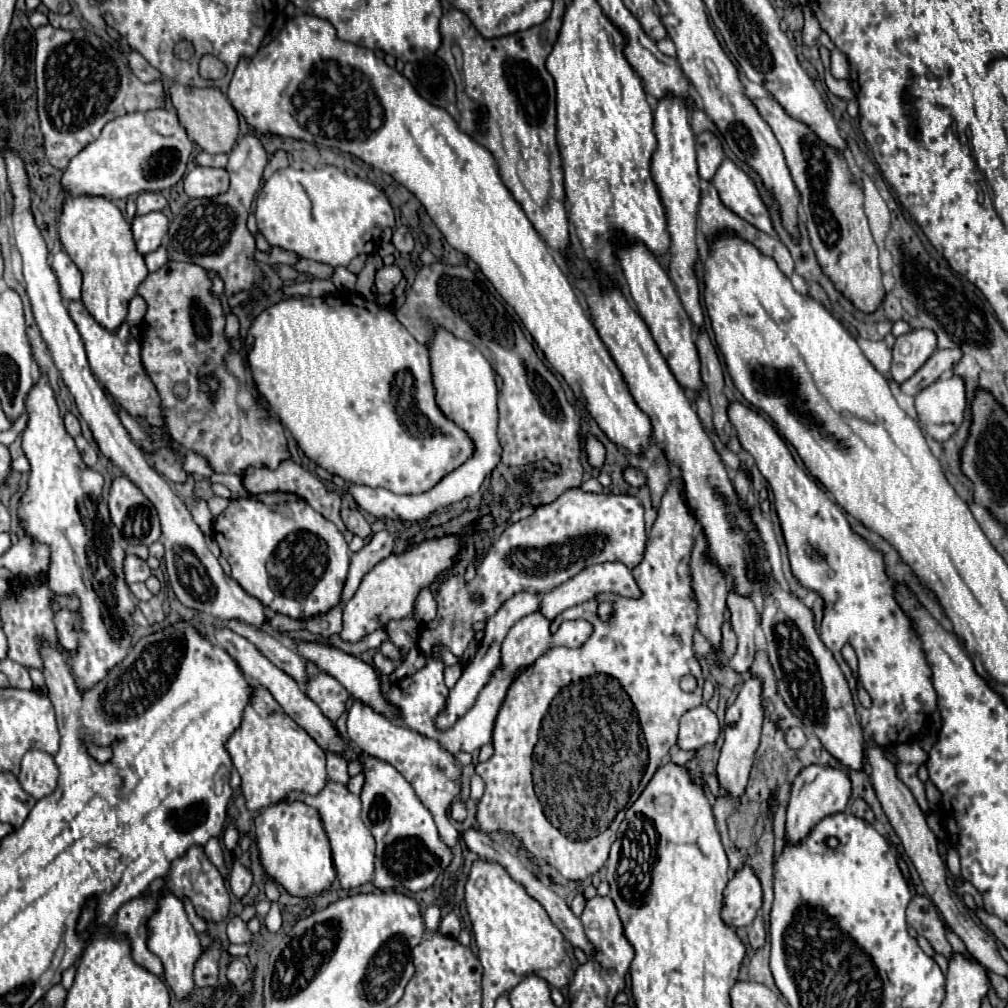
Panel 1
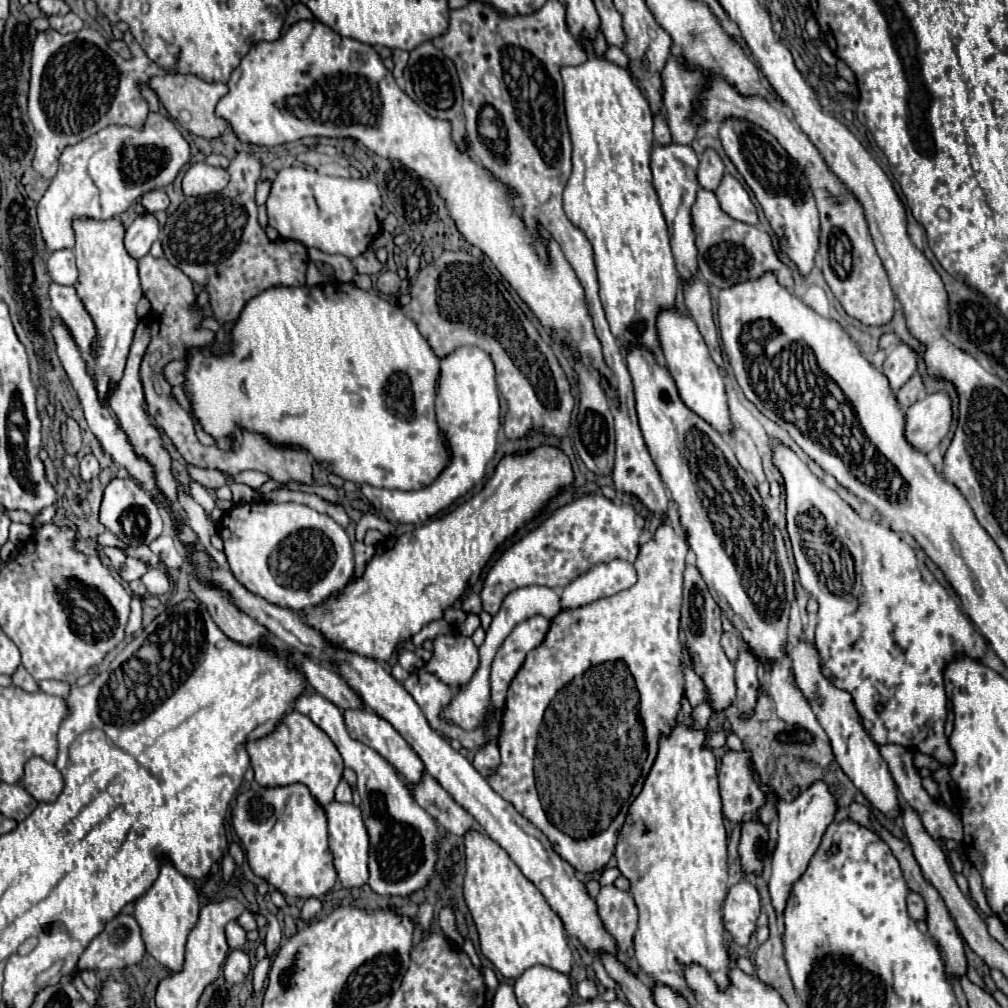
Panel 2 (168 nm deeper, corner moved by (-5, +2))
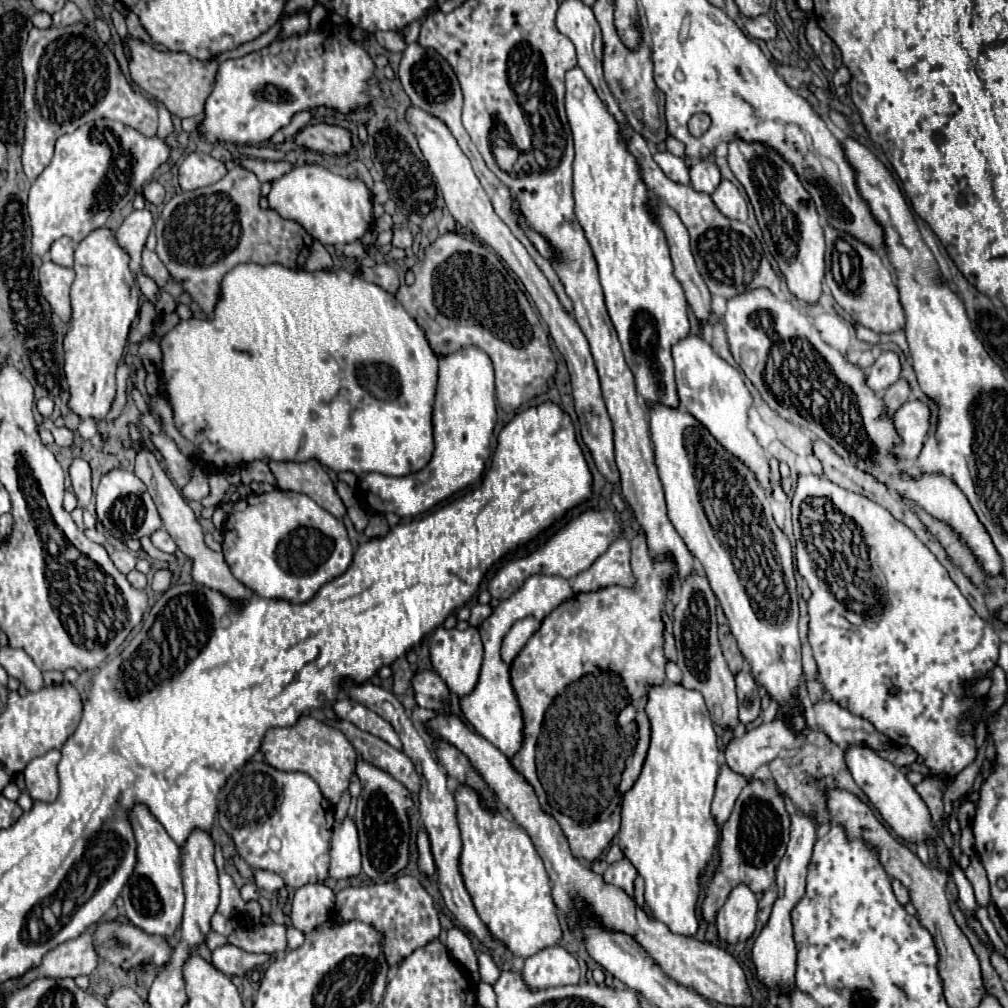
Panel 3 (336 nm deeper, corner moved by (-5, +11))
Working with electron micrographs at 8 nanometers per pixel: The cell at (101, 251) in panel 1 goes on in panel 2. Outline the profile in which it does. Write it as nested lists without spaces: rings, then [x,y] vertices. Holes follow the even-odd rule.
[[[118,217],[106,221],[90,221],[90,219],[74,221],[76,245],[72,251],[76,255],[78,265],[78,281],[74,287],[96,327],[96,341],[92,345],[94,357],[90,363],[86,363],[86,371],[96,383],[96,391],[102,405],[108,405],[110,391],[116,389],[122,377],[132,335],[138,325],[136,305],[142,299],[138,261],[130,257],[128,251],[124,249],[124,231],[126,229]]]

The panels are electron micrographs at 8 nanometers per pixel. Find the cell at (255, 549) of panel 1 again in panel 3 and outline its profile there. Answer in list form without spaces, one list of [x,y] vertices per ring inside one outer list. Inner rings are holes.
[[[272,490],[268,494],[250,494],[240,498],[228,512],[222,534],[226,564],[232,574],[260,598],[280,598],[302,604],[310,600],[322,584],[334,580],[334,576],[340,576],[352,562],[352,544],[348,540],[346,526],[306,494]]]

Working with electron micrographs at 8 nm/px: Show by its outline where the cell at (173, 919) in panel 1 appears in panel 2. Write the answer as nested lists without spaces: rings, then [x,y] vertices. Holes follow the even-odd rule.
[[[166,859],[160,865],[158,879],[152,883],[152,887],[136,899],[134,903],[134,919],[138,921],[142,929],[142,939],[146,945],[146,951],[162,965],[166,965],[170,971],[182,969],[182,957],[186,947],[186,937],[190,929],[196,925],[200,909],[200,899],[194,883],[186,879],[170,859]]]

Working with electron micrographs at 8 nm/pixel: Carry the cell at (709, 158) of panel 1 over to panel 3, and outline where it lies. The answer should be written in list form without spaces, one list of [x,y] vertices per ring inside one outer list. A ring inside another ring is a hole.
[[[708,158],[696,160],[690,166],[690,178],[692,178],[692,182],[690,182],[692,188],[696,188],[698,192],[708,192],[708,194],[712,194],[722,180],[716,162],[712,162]]]

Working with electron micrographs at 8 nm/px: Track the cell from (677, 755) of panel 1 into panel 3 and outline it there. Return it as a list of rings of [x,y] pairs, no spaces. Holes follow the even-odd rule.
[[[750,672],[736,674],[736,690],[738,690],[738,720],[740,724],[748,726],[760,714],[760,696],[758,696],[758,682]]]

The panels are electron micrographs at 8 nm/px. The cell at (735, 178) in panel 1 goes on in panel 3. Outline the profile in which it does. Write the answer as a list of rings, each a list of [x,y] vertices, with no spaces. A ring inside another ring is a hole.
[[[730,180],[720,182],[720,186],[712,194],[712,200],[714,200],[714,204],[718,206],[718,210],[724,216],[746,222],[746,218],[748,218],[748,202],[742,196],[742,192]]]

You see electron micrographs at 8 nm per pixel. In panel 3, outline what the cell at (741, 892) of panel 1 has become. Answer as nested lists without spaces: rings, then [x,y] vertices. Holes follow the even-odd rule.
[[[738,884],[716,914],[720,940],[728,944],[748,940],[756,928],[756,908],[758,900],[754,892],[746,884]]]

